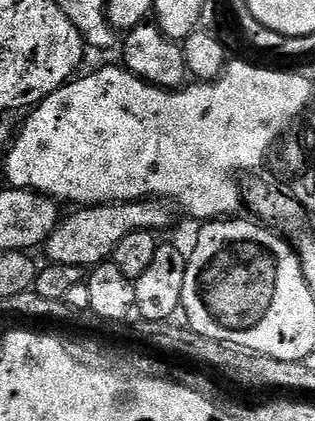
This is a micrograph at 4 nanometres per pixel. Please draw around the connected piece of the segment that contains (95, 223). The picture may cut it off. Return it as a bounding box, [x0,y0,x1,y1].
[44,200,171,270]

